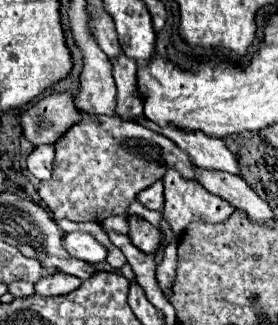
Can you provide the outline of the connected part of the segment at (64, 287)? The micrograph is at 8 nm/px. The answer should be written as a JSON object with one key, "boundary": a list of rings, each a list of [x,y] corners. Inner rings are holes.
{"boundary":[[[56,272],[44,280],[38,280],[36,282],[36,294],[38,296],[66,296],[70,292],[74,292],[82,282],[74,276],[68,276],[68,274],[62,274],[62,272]]]}

